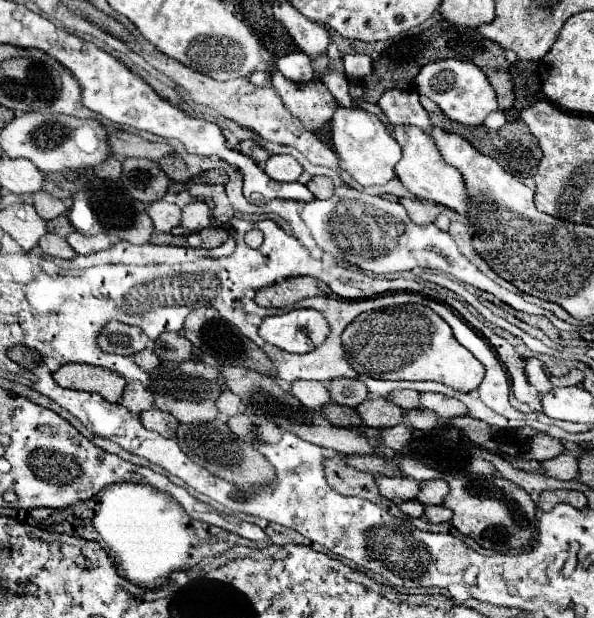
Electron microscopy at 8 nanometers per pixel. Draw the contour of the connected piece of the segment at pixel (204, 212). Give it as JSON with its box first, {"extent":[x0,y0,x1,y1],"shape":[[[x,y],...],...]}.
{"extent":[182,201,210,233],"shape":[[[192,201],[182,209],[182,227],[190,233],[194,231],[202,231],[204,227],[210,225],[210,209],[206,203],[202,201]]]}

